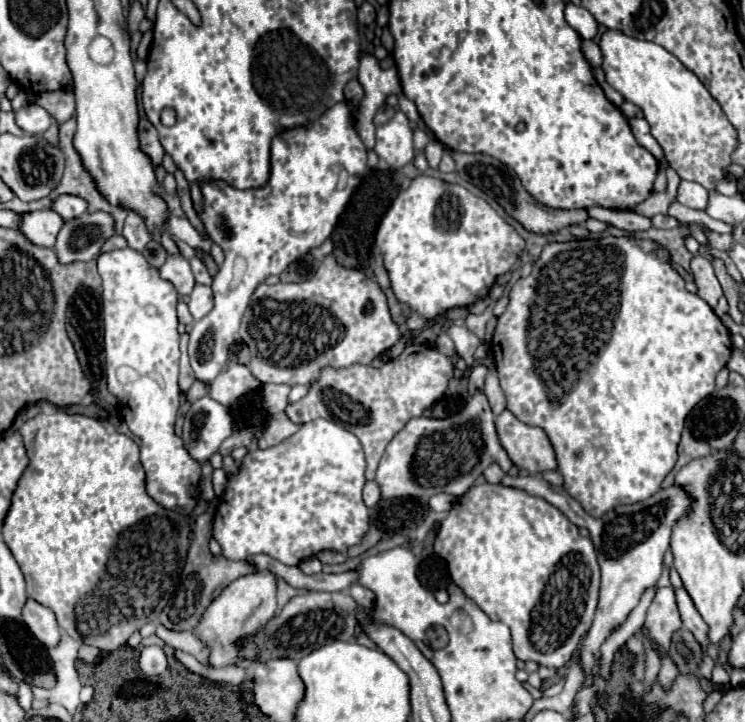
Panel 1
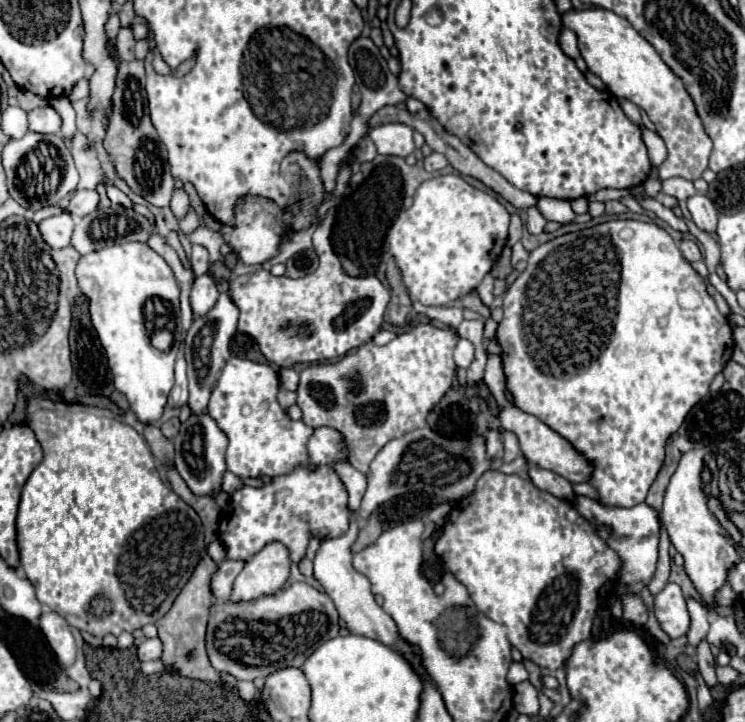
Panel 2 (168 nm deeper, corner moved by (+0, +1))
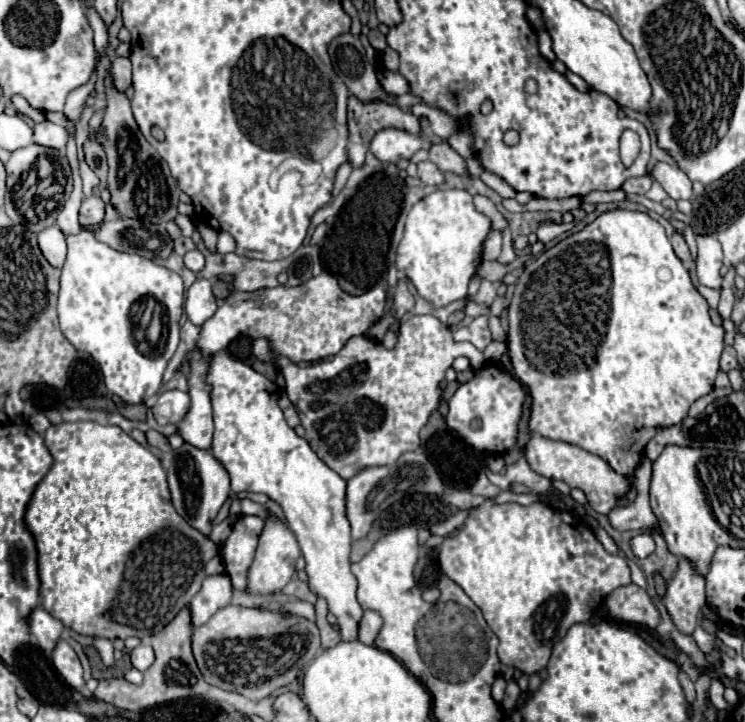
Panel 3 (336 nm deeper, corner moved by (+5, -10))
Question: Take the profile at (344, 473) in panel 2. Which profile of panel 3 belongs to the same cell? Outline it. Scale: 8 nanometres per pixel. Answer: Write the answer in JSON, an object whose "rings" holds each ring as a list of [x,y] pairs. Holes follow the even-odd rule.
{"rings":[[[216,354],[212,358],[212,366],[208,370],[208,382],[212,384],[212,412],[214,412],[214,438],[212,438],[212,454],[224,464],[230,474],[230,484],[234,492],[262,492],[268,494],[274,502],[278,502],[286,514],[288,526],[294,530],[302,556],[306,560],[306,574],[310,592],[328,602],[328,612],[336,618],[338,632],[344,642],[358,640],[358,628],[362,620],[362,606],[358,604],[356,590],[358,580],[350,572],[350,546],[352,532],[350,522],[346,520],[346,480],[342,480],[326,462],[318,458],[318,454],[310,448],[310,444],[298,436],[284,420],[282,410],[278,408],[278,390],[276,386],[246,366],[240,360],[232,360],[226,354]]]}

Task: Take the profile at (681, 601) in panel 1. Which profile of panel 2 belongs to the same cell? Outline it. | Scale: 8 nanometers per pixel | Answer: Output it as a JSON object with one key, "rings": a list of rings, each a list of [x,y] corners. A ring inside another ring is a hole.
{"rings":[[[701,641],[701,645],[697,647],[697,665],[699,665],[699,671],[703,675],[703,681],[707,687],[715,687],[717,685],[717,677],[715,677],[715,659],[711,655],[711,649],[709,649],[709,643],[707,641]]]}

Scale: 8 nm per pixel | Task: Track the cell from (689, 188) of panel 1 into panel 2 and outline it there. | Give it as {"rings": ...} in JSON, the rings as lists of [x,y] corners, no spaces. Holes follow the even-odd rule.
{"rings":[[[697,193],[687,201],[687,207],[691,211],[691,219],[693,223],[705,231],[705,233],[715,233],[717,229],[717,209],[713,207],[713,203],[709,201],[709,197]]]}

